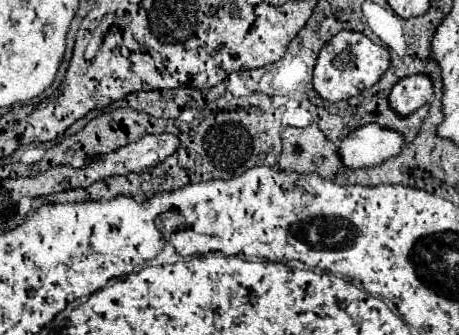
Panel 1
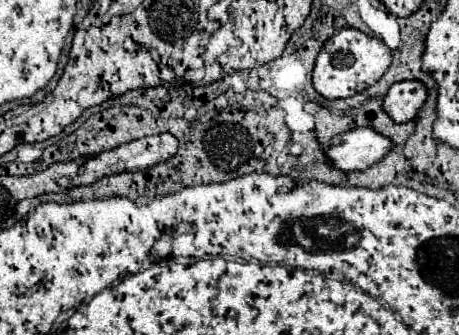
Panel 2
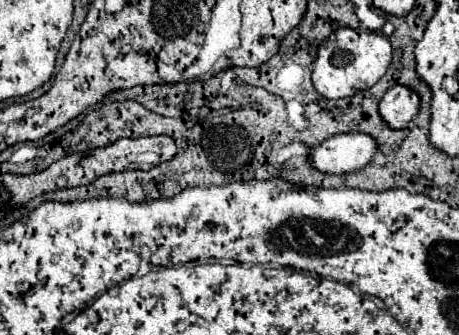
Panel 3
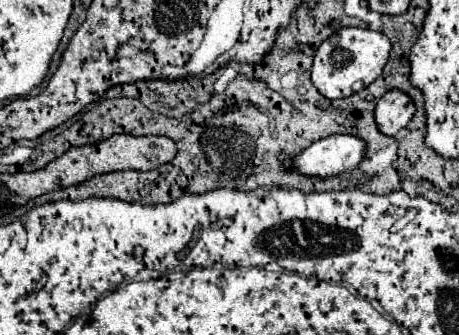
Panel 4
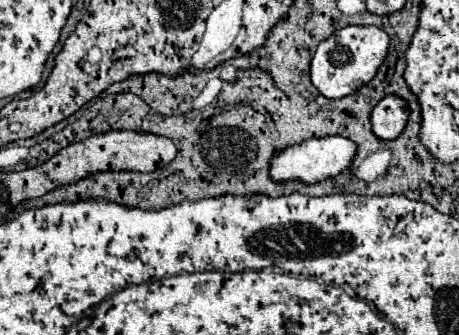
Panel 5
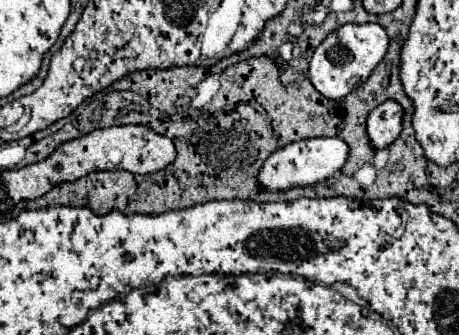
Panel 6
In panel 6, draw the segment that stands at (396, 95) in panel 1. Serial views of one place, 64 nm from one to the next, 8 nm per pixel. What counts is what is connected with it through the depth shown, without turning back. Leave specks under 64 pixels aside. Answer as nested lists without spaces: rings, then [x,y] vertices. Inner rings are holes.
[[[386,100],[378,108],[374,108],[366,122],[366,134],[370,138],[370,146],[378,152],[388,148],[402,130],[402,108],[394,100]]]

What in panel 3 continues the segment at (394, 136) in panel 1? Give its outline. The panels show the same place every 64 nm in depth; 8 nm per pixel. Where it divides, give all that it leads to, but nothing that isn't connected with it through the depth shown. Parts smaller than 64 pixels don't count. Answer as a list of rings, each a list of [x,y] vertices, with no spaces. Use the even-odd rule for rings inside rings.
[[[336,134],[314,146],[308,160],[324,174],[346,174],[364,168],[376,152],[376,142],[368,134]]]

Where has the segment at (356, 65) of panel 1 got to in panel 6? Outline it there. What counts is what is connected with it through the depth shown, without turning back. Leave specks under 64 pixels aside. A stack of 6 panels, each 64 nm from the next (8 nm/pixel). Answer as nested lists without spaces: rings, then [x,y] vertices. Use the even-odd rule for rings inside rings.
[[[344,24],[334,30],[312,54],[310,82],[330,100],[348,96],[354,88],[364,84],[388,50],[388,36],[380,24]]]

